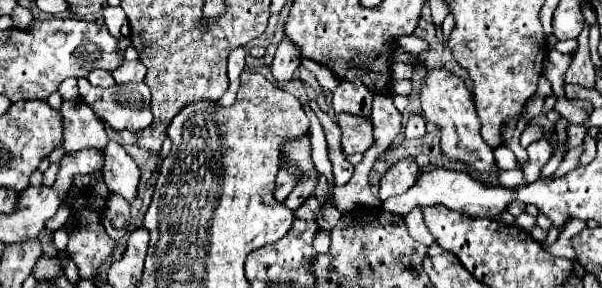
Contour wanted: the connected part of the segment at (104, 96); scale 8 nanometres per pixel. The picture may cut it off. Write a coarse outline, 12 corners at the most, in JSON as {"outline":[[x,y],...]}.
{"outline":[[79,78],[79,96],[115,130],[153,122],[145,82],[95,88]]}

